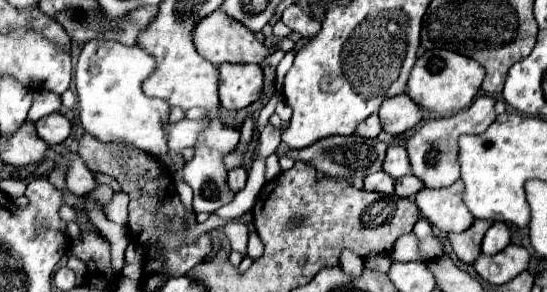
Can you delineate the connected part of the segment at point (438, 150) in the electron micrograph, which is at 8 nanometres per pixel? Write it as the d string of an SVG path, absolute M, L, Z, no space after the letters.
M481 95L473 101L471 107L443 119L431 119L423 123L421 129L407 141L407 153L411 161L413 175L419 177L425 187L447 187L459 179L459 161L457 161L457 137L463 133L483 133L495 121L495 99Z

